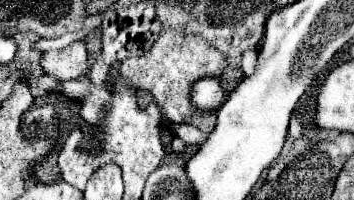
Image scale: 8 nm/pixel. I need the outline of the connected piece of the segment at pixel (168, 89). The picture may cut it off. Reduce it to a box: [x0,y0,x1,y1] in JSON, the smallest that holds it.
[121,29,227,133]

